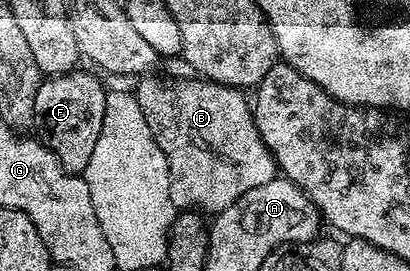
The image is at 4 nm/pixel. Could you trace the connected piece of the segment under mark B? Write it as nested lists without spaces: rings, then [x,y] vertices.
[[[143,76],[133,87],[137,104],[145,112],[145,124],[157,140],[161,152],[165,152],[169,164],[169,200],[173,200],[176,211],[198,210],[207,216],[214,216],[229,204],[233,204],[245,192],[260,184],[269,184],[277,177],[275,157],[261,140],[252,103],[242,89],[222,86],[220,82],[208,82],[198,76],[179,78],[176,82],[162,82],[156,76]]]

